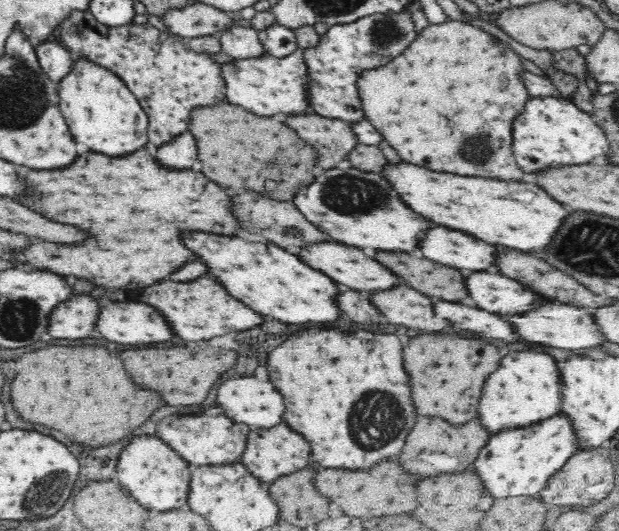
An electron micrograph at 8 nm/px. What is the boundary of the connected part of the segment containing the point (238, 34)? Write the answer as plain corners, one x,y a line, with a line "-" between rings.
234,26
217,36
224,48
224,54
232,56
232,59
246,60
268,55
260,42
258,31
252,27

